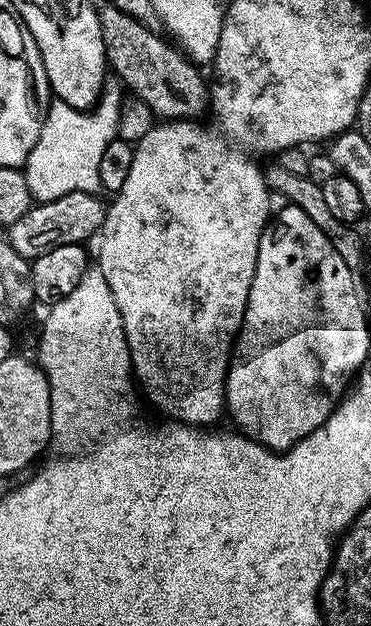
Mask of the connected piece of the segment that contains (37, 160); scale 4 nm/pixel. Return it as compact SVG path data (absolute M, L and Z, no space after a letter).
M111 79L104 84L103 94L93 109L74 109L69 107L69 103L52 100L43 116L41 135L33 151L29 151L25 166L29 191L36 202L61 199L61 195L69 195L73 191L100 192L97 167L101 163L105 147L109 147L109 143L118 138L119 116L125 100L125 93L122 92L124 90L120 82Z

